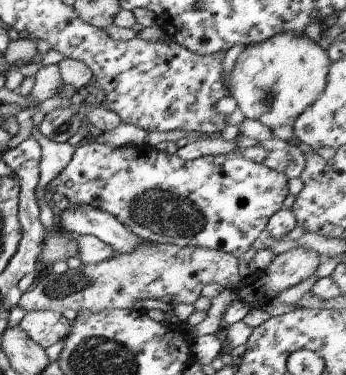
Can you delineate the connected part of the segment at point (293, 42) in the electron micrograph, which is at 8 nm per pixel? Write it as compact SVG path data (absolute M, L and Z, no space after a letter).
M285 30L262 42L247 44L235 59L233 69L224 77L223 83L228 91L227 95L235 99L236 108L244 118L260 121L269 129L291 126L295 118L322 93L329 66L327 52L316 42L303 33L296 34L291 30Z

